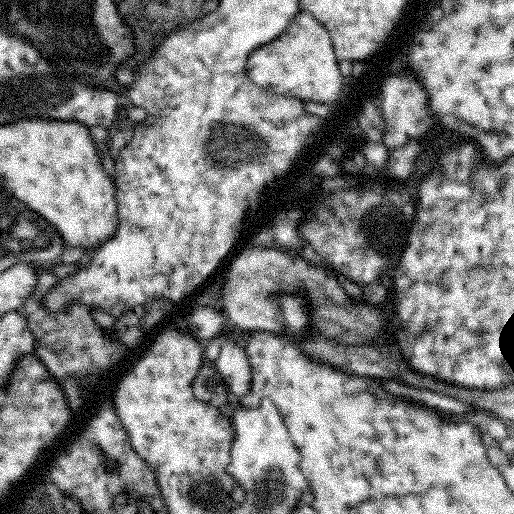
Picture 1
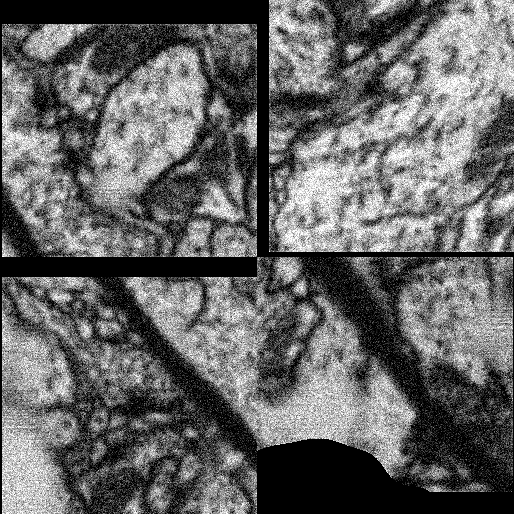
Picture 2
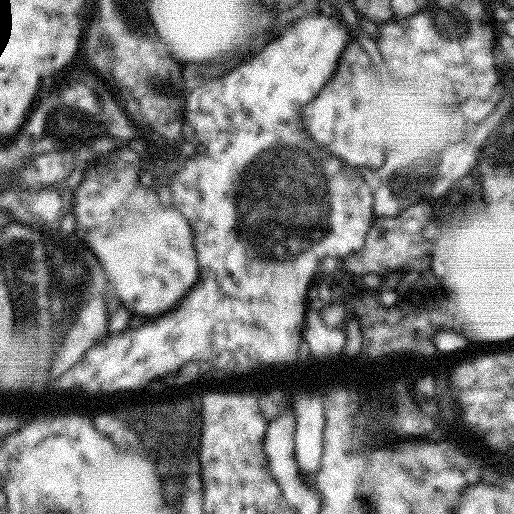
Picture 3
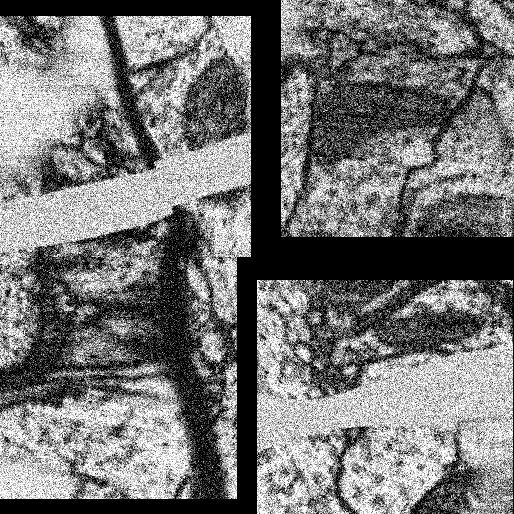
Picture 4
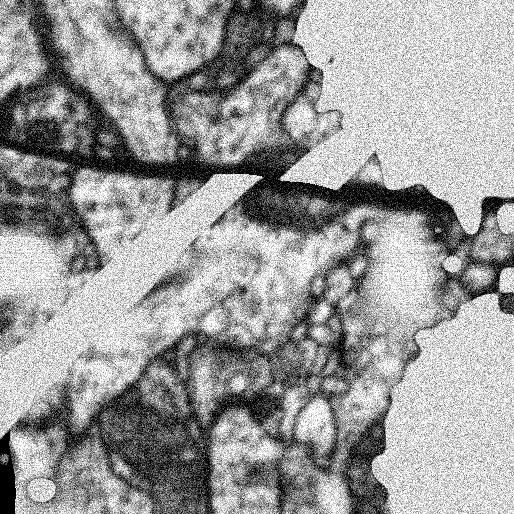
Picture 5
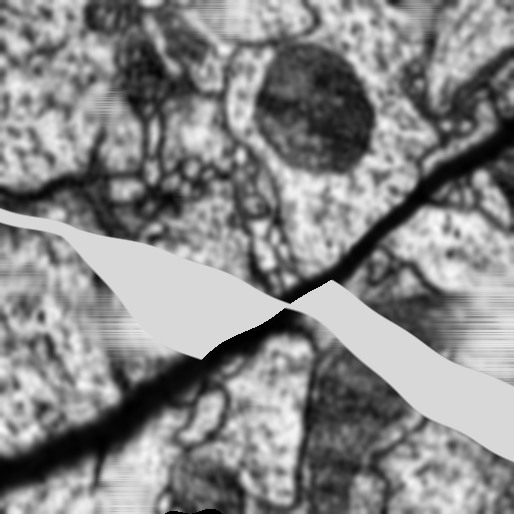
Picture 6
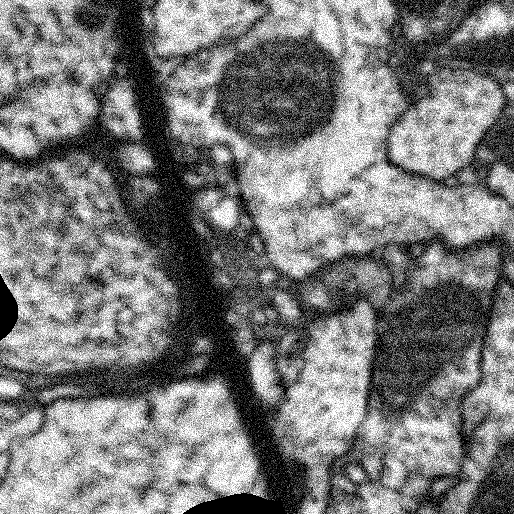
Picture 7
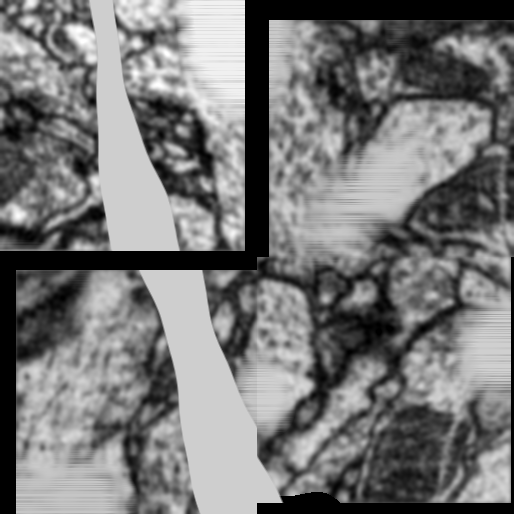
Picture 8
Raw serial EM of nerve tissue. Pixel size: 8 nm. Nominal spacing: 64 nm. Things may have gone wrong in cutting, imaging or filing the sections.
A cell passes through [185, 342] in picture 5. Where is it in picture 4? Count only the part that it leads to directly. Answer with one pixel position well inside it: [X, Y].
[341, 49]

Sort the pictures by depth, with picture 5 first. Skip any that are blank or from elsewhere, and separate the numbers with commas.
5, 6, 3, 7, 4, 1, 8, 2

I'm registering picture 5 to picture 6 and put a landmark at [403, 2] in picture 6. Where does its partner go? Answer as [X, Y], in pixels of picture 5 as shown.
[202, 84]

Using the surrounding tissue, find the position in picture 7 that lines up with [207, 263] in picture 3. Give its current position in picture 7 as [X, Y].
[375, 158]

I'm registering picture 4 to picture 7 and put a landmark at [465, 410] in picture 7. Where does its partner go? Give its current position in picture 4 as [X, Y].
[406, 179]

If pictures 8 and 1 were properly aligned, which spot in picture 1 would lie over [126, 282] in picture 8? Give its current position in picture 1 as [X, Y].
[280, 305]

